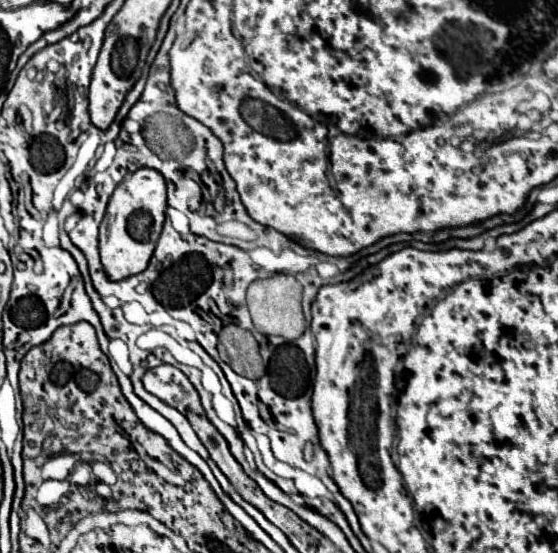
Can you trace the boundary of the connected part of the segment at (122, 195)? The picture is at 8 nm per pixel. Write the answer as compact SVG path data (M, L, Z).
M139 168L115 188L105 218L99 226L101 264L111 282L119 282L129 276L135 276L149 266L149 260L155 250L155 242L159 240L163 228L165 206L167 206L165 180L157 170Z

